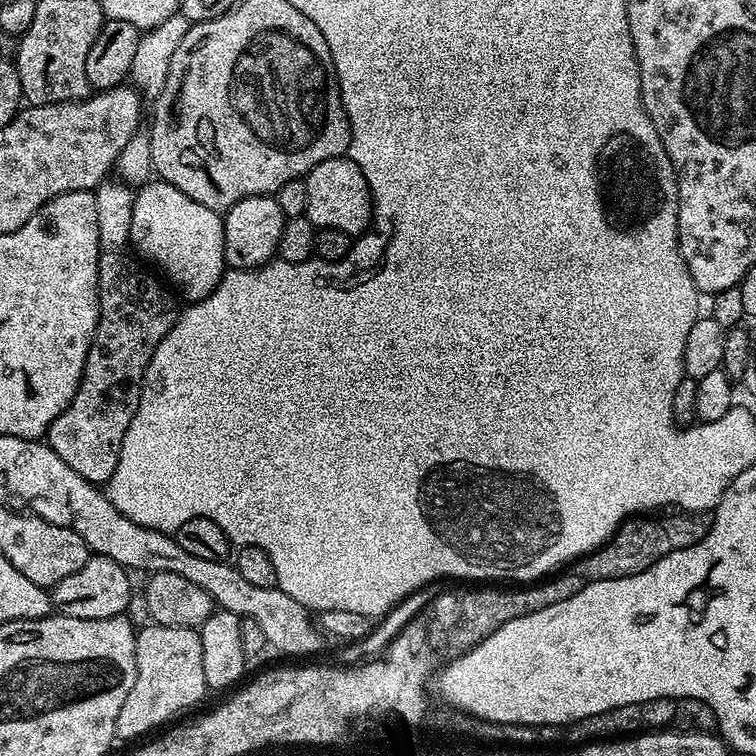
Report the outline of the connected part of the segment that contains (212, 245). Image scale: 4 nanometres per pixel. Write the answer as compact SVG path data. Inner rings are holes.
M152 178L135 189L128 235L131 247L136 247L145 261L153 260L180 287L185 301L206 299L225 274L221 213L194 202L194 198L186 198L182 190L164 180Z

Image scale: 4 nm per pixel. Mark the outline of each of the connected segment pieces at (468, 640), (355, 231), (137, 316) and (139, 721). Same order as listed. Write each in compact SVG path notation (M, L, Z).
M524 586L452 587L456 588L434 597L424 609L413 611L410 616L411 620L421 624L425 652L429 656L431 667L436 670L494 634L498 626L524 616L524 610L518 610L516 606L516 598L524 594Z
M347 155L318 162L304 180L306 186L306 210L304 215L316 227L342 230L353 238L364 235L372 226L372 195L366 182L366 174Z
M104 250L98 262L98 290L100 291L100 317L96 323L96 333L92 339L90 350L86 354L86 366L80 379L74 398L54 418L46 433L46 443L82 478L97 486L107 485L109 478L118 466L118 458L122 450L122 438L126 438L126 430L130 426L130 418L138 410L140 391L144 385L146 366L162 338L176 325L178 307L172 296L143 268L135 255L127 256L124 250Z
M153 623L147 627L136 633L136 681L126 694L126 702L122 702L122 710L118 710L116 735L121 741L167 725L171 716L194 707L206 693L199 631Z

